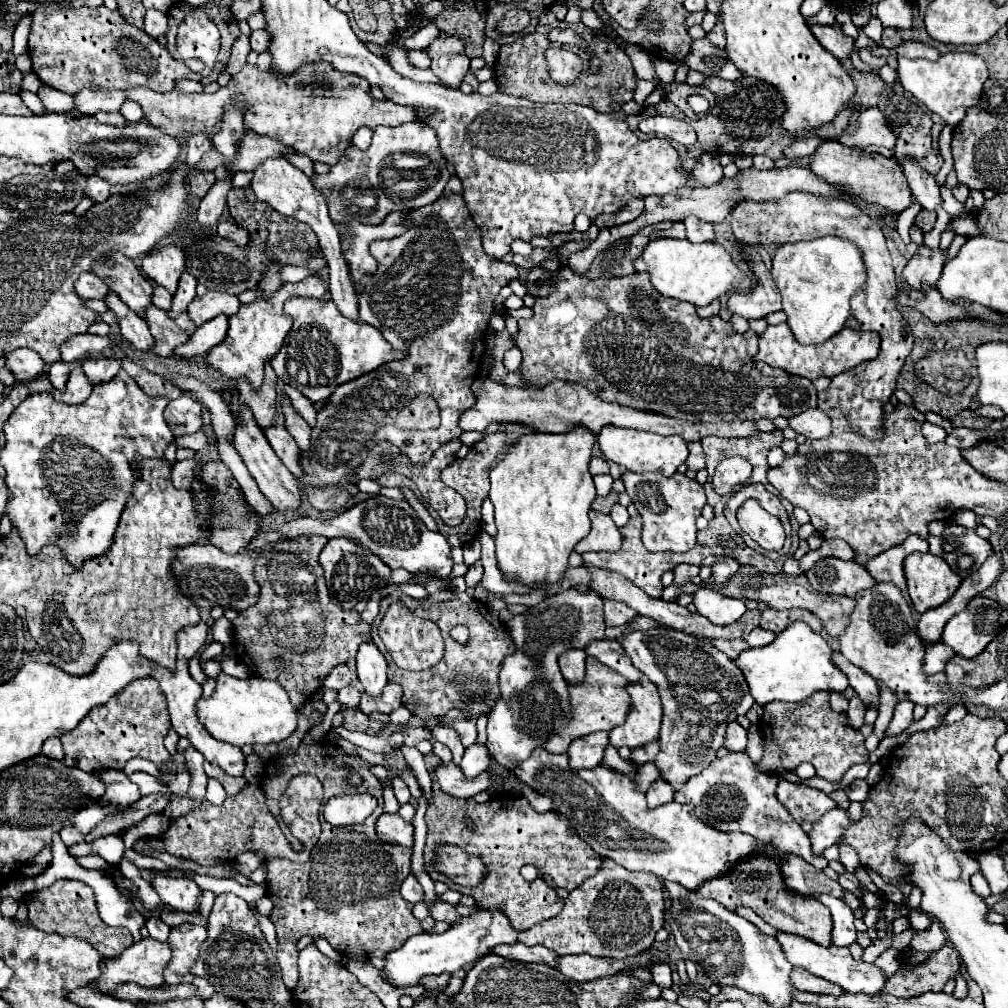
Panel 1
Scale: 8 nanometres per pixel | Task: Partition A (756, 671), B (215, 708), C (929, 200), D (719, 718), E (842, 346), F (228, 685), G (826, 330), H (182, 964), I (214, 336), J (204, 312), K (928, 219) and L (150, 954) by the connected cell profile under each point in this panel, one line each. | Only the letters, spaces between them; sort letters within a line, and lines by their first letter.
A
B F
C
D
E
G
H
I
J
K
L

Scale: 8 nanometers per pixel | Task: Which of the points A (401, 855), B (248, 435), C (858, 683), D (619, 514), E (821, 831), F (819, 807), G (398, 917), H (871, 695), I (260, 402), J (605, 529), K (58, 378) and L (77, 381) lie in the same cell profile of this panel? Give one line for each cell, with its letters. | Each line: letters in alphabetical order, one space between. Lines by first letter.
A G
B
C H
D
E
F
I
J
K
L

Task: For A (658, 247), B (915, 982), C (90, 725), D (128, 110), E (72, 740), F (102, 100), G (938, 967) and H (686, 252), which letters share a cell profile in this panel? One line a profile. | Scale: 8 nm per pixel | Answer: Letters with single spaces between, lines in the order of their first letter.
A H
B G
C E
D
F

